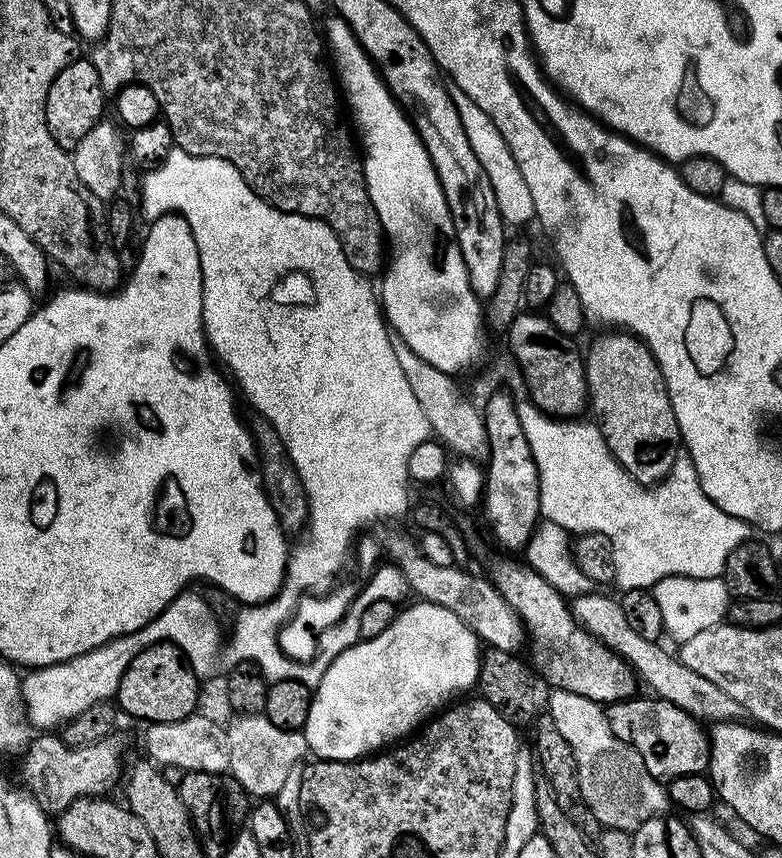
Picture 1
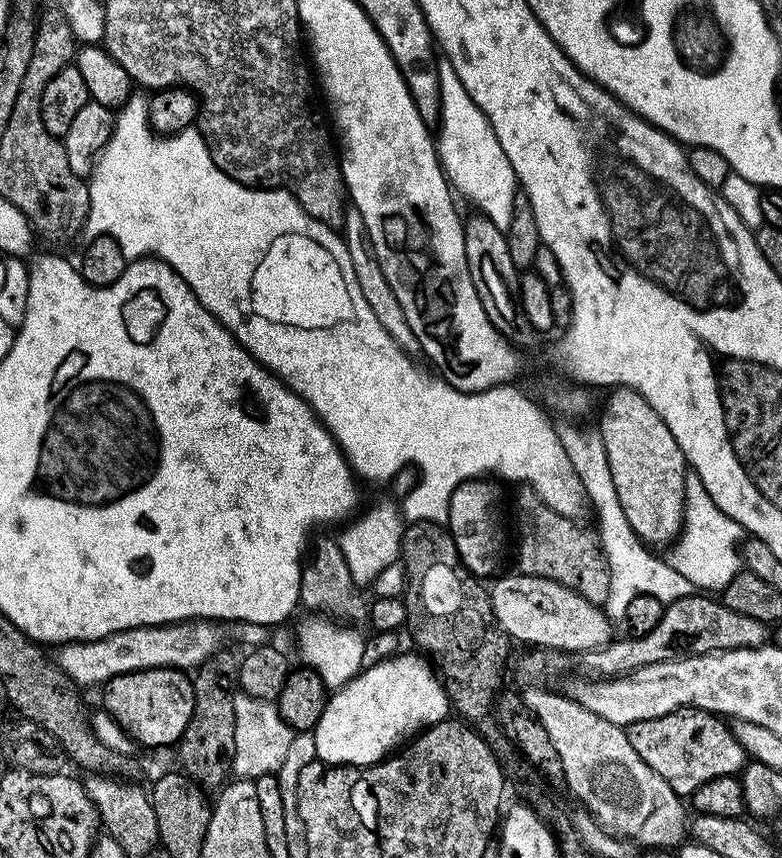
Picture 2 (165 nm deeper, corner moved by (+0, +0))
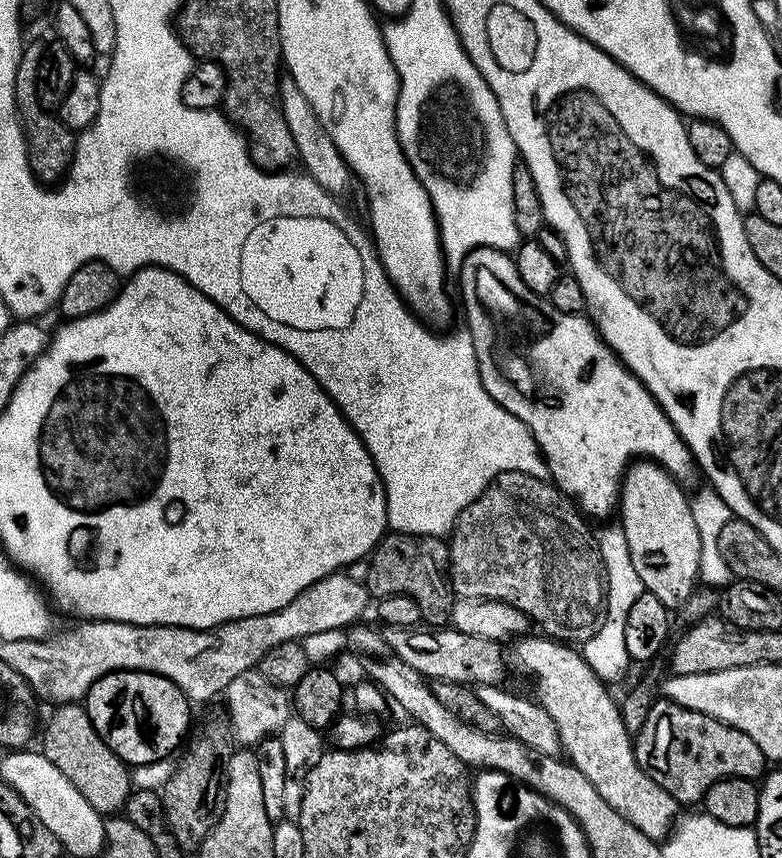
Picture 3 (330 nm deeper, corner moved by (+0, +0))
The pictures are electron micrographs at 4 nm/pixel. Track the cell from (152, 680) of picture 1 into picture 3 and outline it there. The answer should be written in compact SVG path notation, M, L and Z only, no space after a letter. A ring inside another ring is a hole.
M111 672L85 694L82 701L94 730L129 766L167 760L172 751L185 743L188 723L192 720L192 708L188 696L170 682L153 672Z

